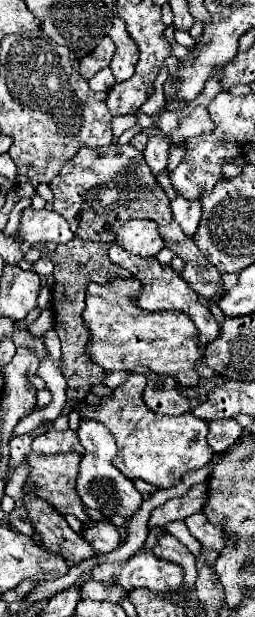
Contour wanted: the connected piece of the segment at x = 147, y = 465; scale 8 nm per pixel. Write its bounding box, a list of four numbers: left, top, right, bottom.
[80,374,214,488]

